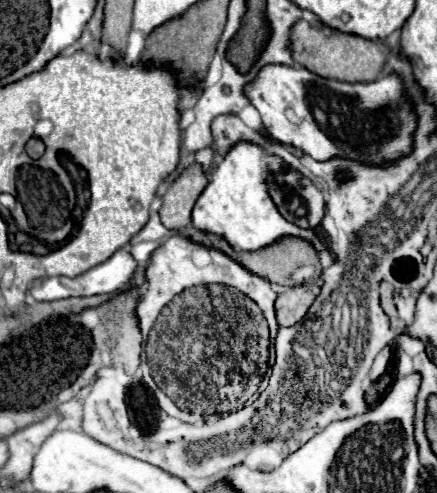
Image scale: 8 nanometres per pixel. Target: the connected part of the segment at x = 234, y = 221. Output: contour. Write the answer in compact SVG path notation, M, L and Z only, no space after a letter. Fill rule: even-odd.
M248 140L236 142L226 152L222 162L216 164L208 186L204 188L192 210L194 228L222 236L232 248L240 252L266 248L268 244L274 244L286 236L305 239L314 246L316 252L322 252L326 249L325 245L315 232L312 229L296 228L294 224L288 224L268 194L268 176L288 170L290 166L280 156L270 154L266 148Z

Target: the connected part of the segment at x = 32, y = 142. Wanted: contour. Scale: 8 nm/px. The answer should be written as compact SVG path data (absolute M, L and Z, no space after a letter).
M30 138L28 140L28 144L26 144L26 152L28 152L28 156L32 158L32 160L40 160L42 158L42 154L44 154L44 142L40 140L40 138Z

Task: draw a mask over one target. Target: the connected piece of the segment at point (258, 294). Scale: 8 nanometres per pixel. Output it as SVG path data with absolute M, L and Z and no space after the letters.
M172 236L160 248L156 248L150 256L150 264L146 266L144 276L146 276L148 288L140 296L138 306L136 306L138 326L140 326L144 341L148 338L148 328L152 328L152 320L156 320L156 316L160 314L160 308L164 308L164 304L168 304L168 300L172 300L184 288L190 288L190 286L196 286L196 284L216 282L216 284L234 286L240 292L244 292L246 296L250 296L252 300L256 300L256 304L260 304L260 310L264 312L264 316L268 320L270 331L269 364L272 366L275 363L274 344L278 333L278 322L274 318L274 298L276 298L276 294L272 290L272 284L266 282L264 278L252 276L246 268L240 268L240 264L236 264L232 258L224 256L220 250L204 248L200 244L192 244L186 236Z

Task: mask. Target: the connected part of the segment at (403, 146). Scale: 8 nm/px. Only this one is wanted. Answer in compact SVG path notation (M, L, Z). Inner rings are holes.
M266 64L260 68L254 80L244 84L244 96L260 112L268 136L282 144L300 148L316 160L344 156L362 160L366 164L382 164L384 160L396 160L412 150L412 132L416 126L416 118L402 96L402 82L396 76L382 76L366 84L348 84L320 78L302 66Z

